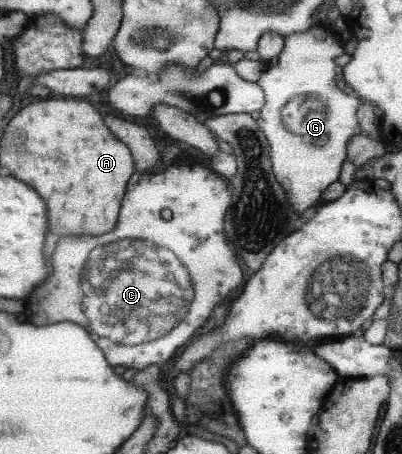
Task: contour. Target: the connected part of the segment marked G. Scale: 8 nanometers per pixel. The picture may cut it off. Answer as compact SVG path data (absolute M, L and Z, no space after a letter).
M312 23L302 33L285 35L276 65L266 67L256 81L265 98L256 122L269 142L273 176L303 218L321 204L321 191L338 179L349 139L362 133L356 123L358 99L338 89L334 79L334 57L344 55L344 47L340 49L340 41L330 33L330 23L326 26Z

